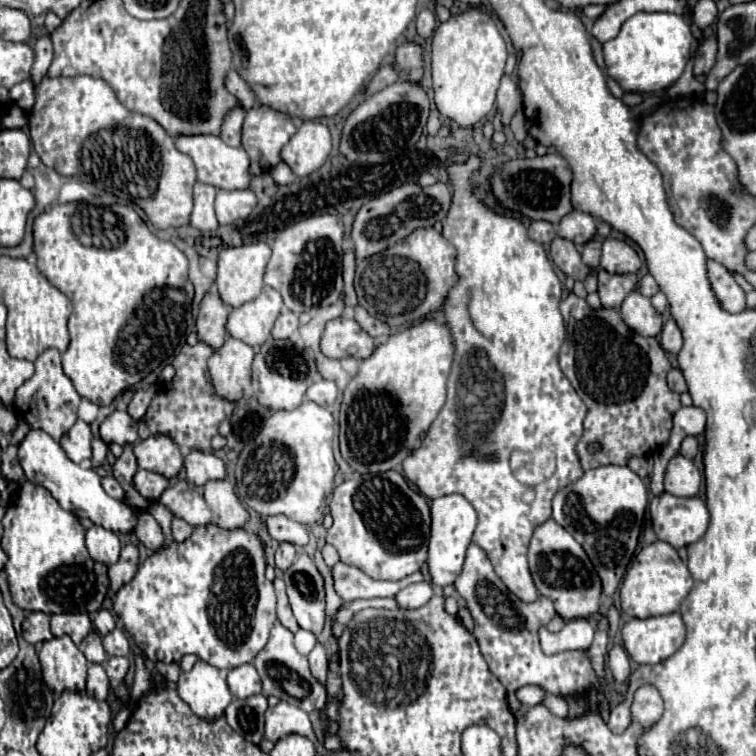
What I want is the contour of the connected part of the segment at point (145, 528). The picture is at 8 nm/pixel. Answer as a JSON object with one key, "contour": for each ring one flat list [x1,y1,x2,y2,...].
{"contour":[[141,512,137,526,135,526,135,536,139,538,139,542,151,550,159,550,163,546,163,532,159,522,149,514,149,512]]}

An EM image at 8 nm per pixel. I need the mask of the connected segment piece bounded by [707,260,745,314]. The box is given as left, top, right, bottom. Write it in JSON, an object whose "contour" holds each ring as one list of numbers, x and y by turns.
{"contour":[[707,260,707,276,711,282,711,290,717,298,717,302,727,312,743,312,745,310,745,292,741,286,731,278,725,266,717,264,715,260]]}

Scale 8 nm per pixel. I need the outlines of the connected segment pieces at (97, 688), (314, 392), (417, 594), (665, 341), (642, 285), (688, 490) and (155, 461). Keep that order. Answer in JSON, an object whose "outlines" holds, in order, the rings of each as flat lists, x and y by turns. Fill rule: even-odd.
{"outlines":[[[89,664,87,670,87,694,95,700,105,700,109,694,109,680,101,664]],[[317,380,307,388,305,398,319,404,319,406,329,406,337,398,337,386,331,380]],[[417,582,417,584,409,584,407,588,403,588,395,600,399,604,399,608,419,608,423,604,427,604,427,600,431,600,433,596,433,588,429,582]],[[667,320,667,324,663,326,663,332,661,332,661,346,663,350,671,352,671,354,677,354,683,346,683,338,681,338,681,330,679,326,675,324,675,320]],[[651,274,643,276,643,280,639,282,639,292,641,292,643,296,647,296,647,298,651,298,653,294,659,292,659,284,655,282,655,278,653,278]],[[677,454,667,464,665,490,673,496,691,498,699,492,702,477,702,473,692,460,687,460,681,454]],[[151,436,135,444,135,458,139,468,157,472,165,478,175,478,183,468,179,446,167,436]]]}

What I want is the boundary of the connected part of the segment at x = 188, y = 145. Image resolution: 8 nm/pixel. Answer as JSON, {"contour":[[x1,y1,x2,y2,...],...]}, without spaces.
{"contour":[[179,136,179,138,175,138,175,144,181,152,191,156,191,160,197,168,199,182,211,184,211,186,223,188,223,190,249,188,249,184,251,184,251,172,249,172,251,160,243,148,227,146,219,136]]}

